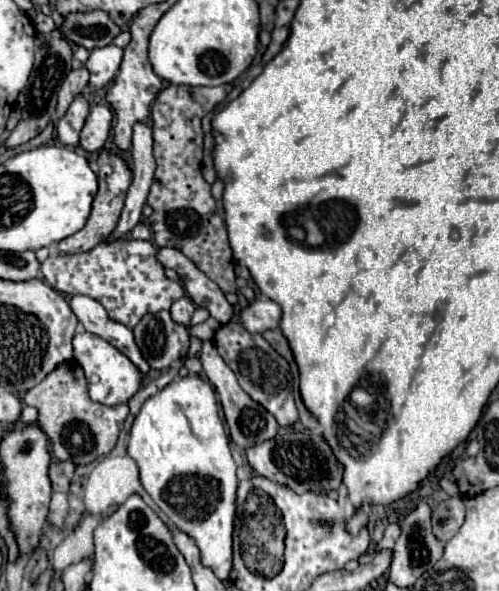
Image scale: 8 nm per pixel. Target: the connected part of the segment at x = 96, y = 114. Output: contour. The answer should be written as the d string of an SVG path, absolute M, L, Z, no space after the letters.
M95 105L89 111L89 117L81 131L81 149L85 151L101 149L109 137L111 119L113 119L113 113L107 105Z

